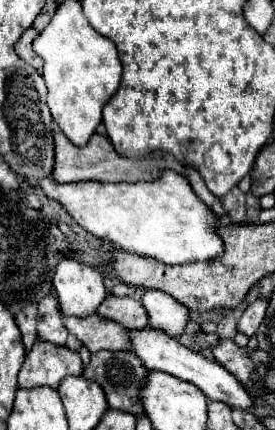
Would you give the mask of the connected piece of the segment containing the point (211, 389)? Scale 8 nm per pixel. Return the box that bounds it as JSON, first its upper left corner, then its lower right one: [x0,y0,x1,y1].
[129,327,253,407]

